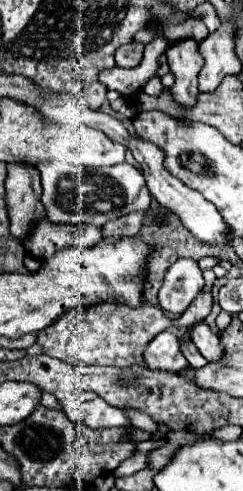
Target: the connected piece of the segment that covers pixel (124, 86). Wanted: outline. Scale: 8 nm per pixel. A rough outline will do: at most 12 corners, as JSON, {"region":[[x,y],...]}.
{"region":[[162,36],[144,48],[140,66],[102,70],[98,80],[134,102],[144,82],[156,74]]}

